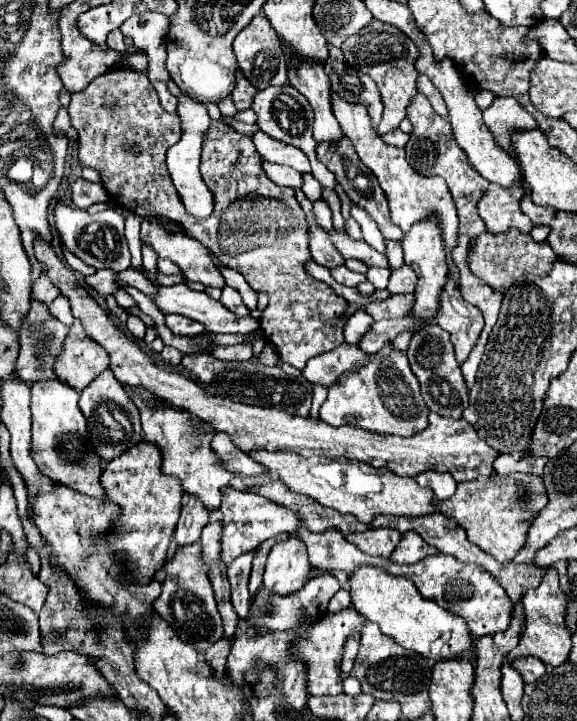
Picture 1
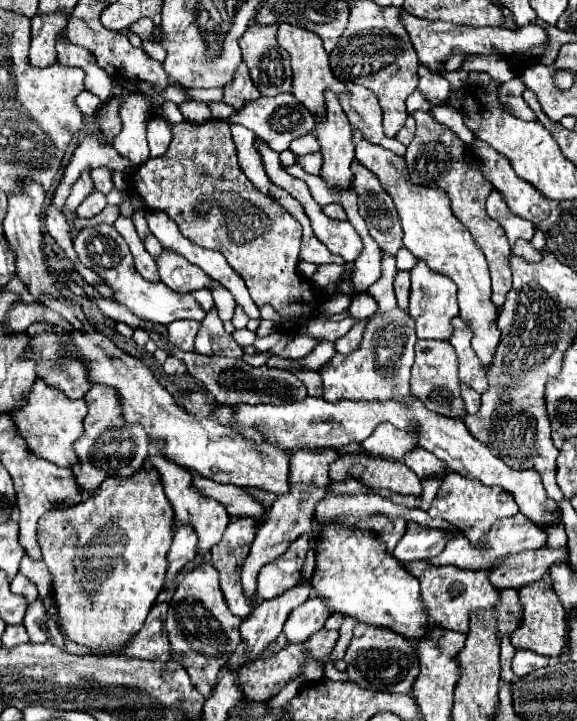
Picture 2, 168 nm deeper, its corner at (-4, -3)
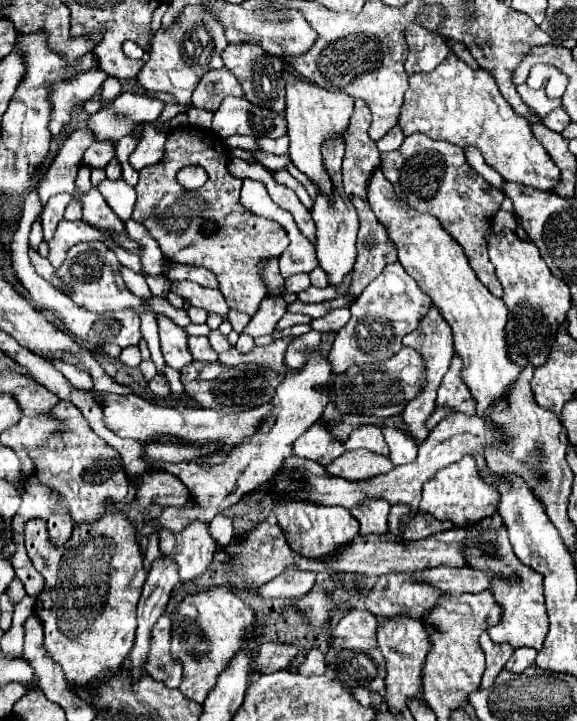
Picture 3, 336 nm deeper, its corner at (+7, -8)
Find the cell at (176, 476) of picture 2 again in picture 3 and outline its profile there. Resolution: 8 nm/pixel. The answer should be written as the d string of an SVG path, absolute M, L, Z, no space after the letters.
M192 523L178 535L168 531L160 535L160 553L176 561L182 585L204 575L214 551L216 541L210 537L206 523Z

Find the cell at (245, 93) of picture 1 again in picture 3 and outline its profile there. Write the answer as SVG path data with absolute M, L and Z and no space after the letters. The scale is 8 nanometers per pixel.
M222 67L222 69L208 71L202 75L200 83L194 89L192 103L194 103L194 107L200 107L200 109L214 113L220 107L222 99L228 95L240 97L242 89L240 89L240 83L234 77L234 73L226 67Z

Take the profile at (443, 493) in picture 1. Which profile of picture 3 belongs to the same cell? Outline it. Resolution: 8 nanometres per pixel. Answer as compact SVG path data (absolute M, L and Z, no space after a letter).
M382 427L382 433L386 437L386 443L390 447L390 461L394 465L404 465L404 463L410 463L416 459L416 451L418 451L418 445L412 441L412 437L406 433L406 431L400 431L400 429L392 429L392 427Z

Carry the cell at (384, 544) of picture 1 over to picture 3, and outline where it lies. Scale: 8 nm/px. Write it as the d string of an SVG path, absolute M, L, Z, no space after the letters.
M368 499L368 503L362 503L360 507L352 509L352 515L360 523L360 533L386 533L388 531L388 513L390 503L384 503L384 499Z

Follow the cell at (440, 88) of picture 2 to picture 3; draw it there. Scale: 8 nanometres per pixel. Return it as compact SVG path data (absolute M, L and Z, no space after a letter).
M410 23L404 31L404 37L408 43L408 51L410 51L406 59L406 73L432 71L450 53L450 47L446 45L442 37L430 33L418 23Z

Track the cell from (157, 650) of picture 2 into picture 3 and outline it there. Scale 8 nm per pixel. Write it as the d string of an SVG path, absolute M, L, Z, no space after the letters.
M162 615L152 629L152 651L148 655L146 671L166 687L176 689L182 683L182 663L170 653L172 629L168 627L168 621L170 617Z

